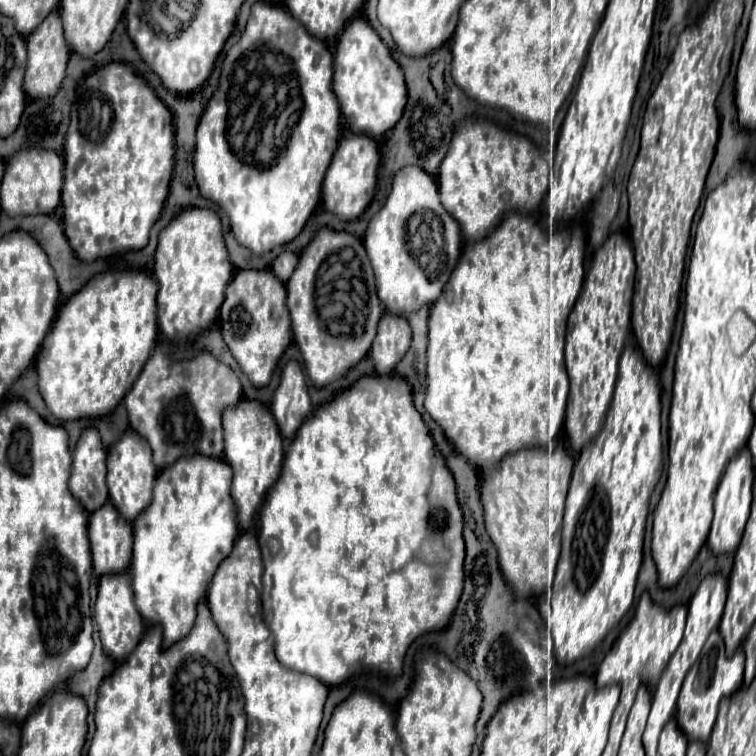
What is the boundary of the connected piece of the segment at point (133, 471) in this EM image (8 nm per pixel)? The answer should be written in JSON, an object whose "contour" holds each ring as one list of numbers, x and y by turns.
{"contour":[[131,429,123,431,123,435,107,451,107,469,109,501,127,521,133,521,151,503,153,481,157,475,155,463,151,461,151,449,147,449,147,441,143,441,143,437,135,437]]}

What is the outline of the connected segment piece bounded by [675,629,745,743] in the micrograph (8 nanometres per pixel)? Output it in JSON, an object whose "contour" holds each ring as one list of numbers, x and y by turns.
{"contour":[[715,629,715,633,711,633,711,637,707,639,705,647,703,647,703,657,697,663,697,675,693,679,693,685,689,685,689,677,683,683,683,689,679,693,679,701,677,701,677,725,679,729,687,735,687,739,691,741,709,741,715,717,717,717,717,709,719,709,719,701,723,697,729,697,731,693,735,693,741,683,743,683,743,663,745,663,745,653,743,653,743,645,739,645,739,649,727,657,725,655,725,645,723,639,719,635,719,631]]}

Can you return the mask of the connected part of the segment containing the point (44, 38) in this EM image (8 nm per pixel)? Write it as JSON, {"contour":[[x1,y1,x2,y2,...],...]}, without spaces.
{"contour":[[51,11,43,25,39,25,39,29,35,29,35,33,31,33,31,37,27,37,27,71,25,71,25,93,33,99,37,97,53,97,57,93,57,89,61,87,61,81,65,77,65,67,69,61,69,45,63,37,63,27,59,21,59,13]]}

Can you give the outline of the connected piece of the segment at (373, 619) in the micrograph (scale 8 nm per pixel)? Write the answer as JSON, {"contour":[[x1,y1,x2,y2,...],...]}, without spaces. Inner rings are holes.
{"contour":[[363,375,357,379,353,387,341,391,329,403,319,405,299,427,295,437,289,443,285,453,283,471,277,483,267,493,267,499,259,511,259,547,263,551,263,611,269,631,275,637,275,655,287,667,299,673,313,675,327,685,339,685,349,679,361,667,373,667,389,675,399,675,403,667,403,657,407,647,423,633,433,629,443,629,449,625,455,605,459,603,463,591,463,557,465,557,465,543,463,543,463,513,457,505,457,487,453,473,447,467,445,457,437,449,421,413,413,405,413,389,409,381,403,377,375,377],[279,539,281,553,271,555,267,551,267,541]]}

